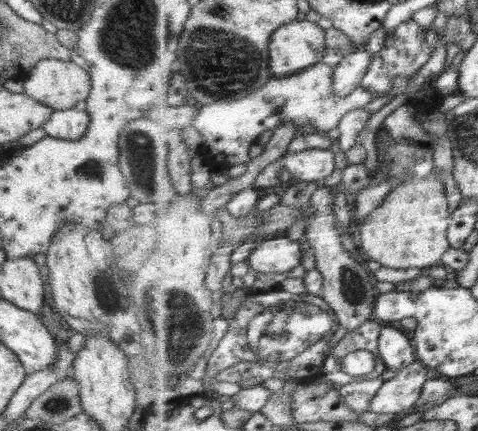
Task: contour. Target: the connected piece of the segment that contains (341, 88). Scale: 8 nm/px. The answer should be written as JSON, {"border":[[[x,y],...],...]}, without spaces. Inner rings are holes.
{"border":[[[365,47],[346,55],[335,67],[333,92],[342,98],[350,96],[362,84],[375,58]]]}

